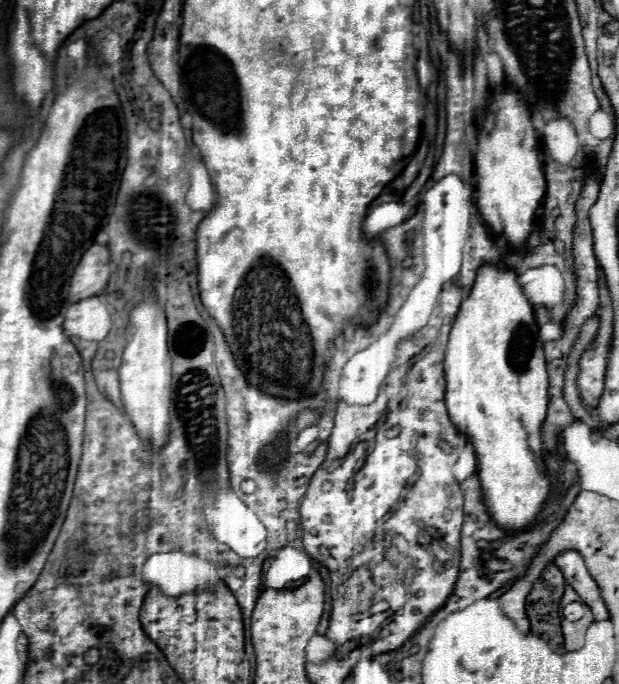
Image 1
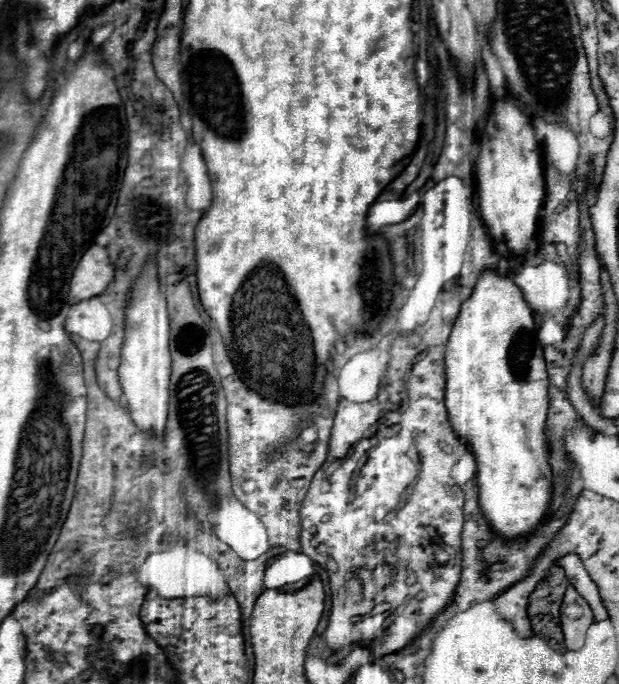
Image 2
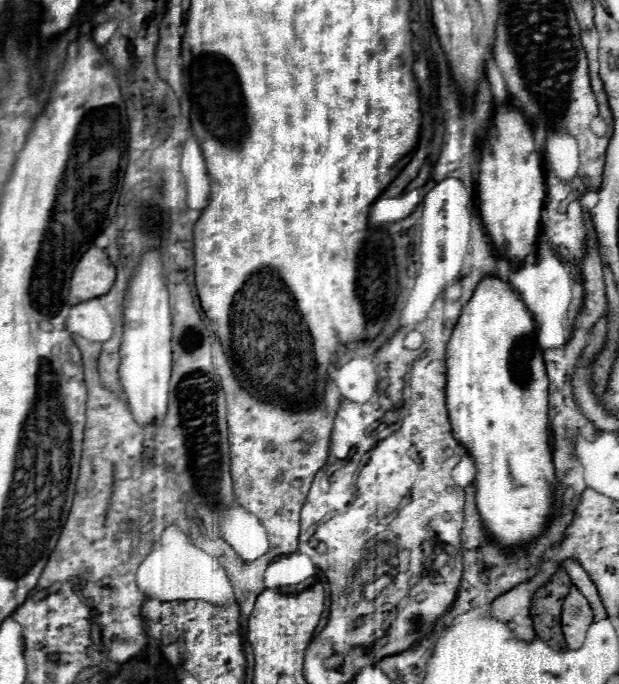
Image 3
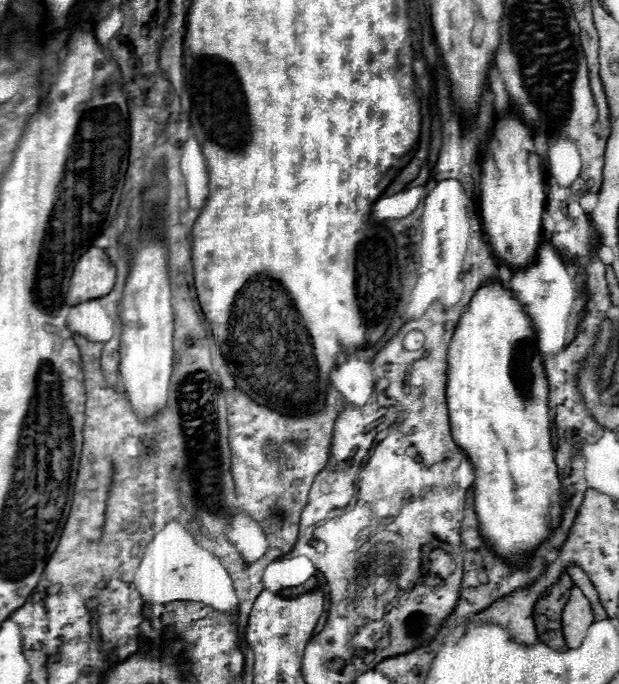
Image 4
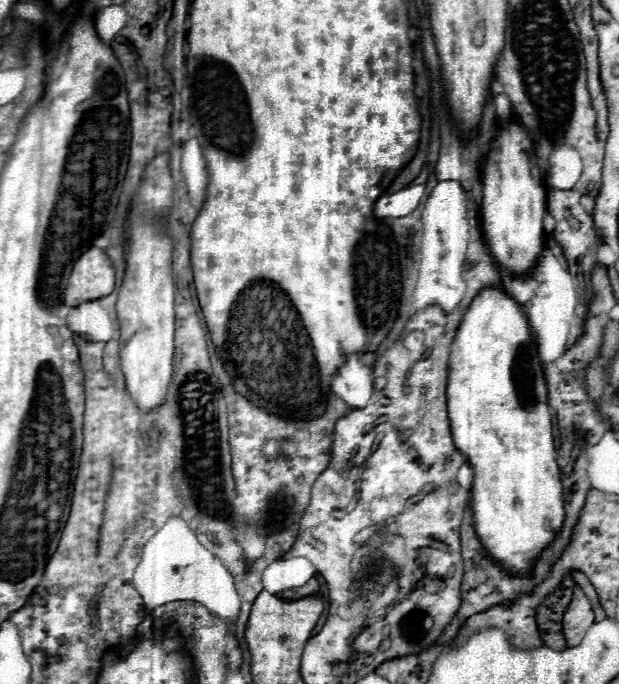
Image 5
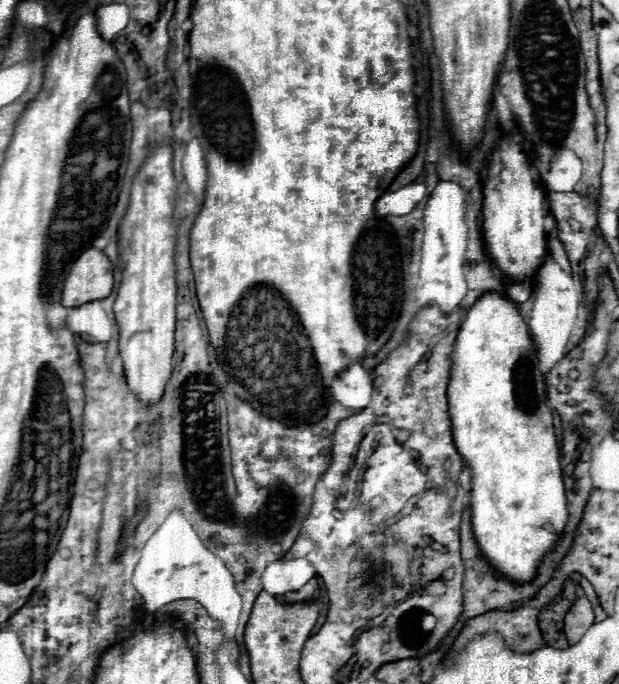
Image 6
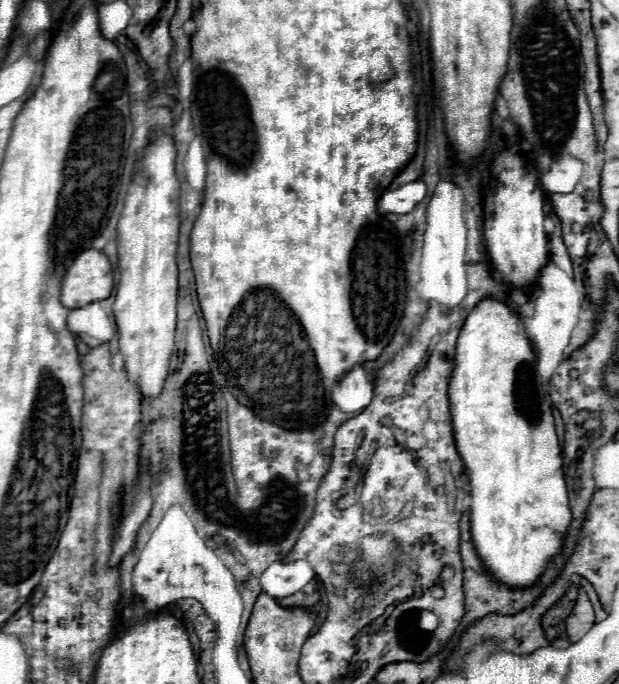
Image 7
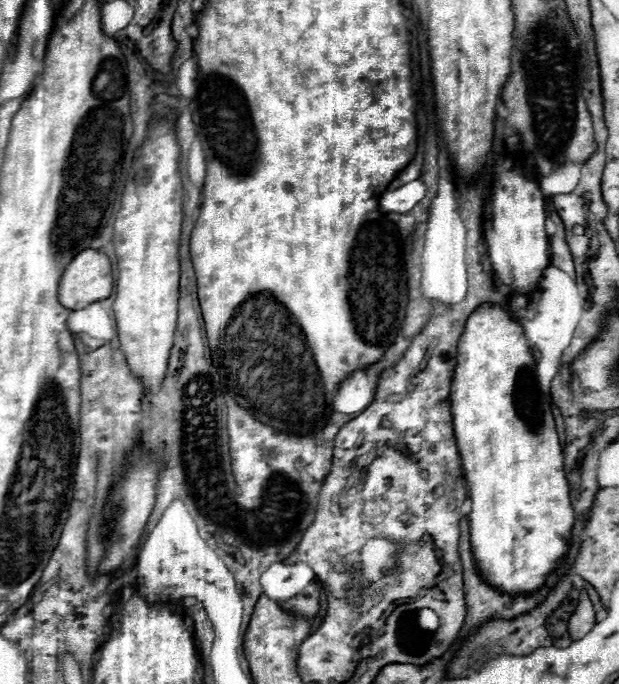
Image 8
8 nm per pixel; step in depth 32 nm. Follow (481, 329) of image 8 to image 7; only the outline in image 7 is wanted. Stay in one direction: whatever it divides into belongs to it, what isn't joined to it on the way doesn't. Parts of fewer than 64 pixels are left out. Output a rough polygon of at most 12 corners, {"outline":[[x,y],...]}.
{"outline":[[482,300],[448,396],[470,532],[532,588],[572,512],[520,318]]}

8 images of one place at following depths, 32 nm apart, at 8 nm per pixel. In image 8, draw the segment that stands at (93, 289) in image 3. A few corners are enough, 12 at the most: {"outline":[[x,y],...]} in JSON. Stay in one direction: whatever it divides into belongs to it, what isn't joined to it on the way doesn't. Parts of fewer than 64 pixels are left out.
{"outline":[[106,254],[72,258],[58,286],[68,310],[82,310],[112,292]]}

